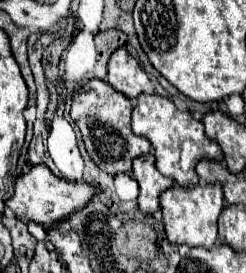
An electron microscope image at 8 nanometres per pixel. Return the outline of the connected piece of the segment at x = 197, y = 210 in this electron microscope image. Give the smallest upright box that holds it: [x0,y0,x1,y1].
[161,183,223,249]

